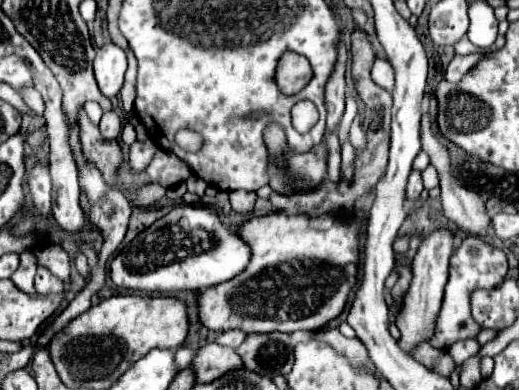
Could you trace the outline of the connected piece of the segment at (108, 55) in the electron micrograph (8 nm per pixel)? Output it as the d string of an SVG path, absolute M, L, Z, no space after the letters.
M104 44L96 50L94 58L94 74L96 82L100 86L100 92L108 98L118 96L122 84L124 84L124 72L126 72L126 54L116 44Z

